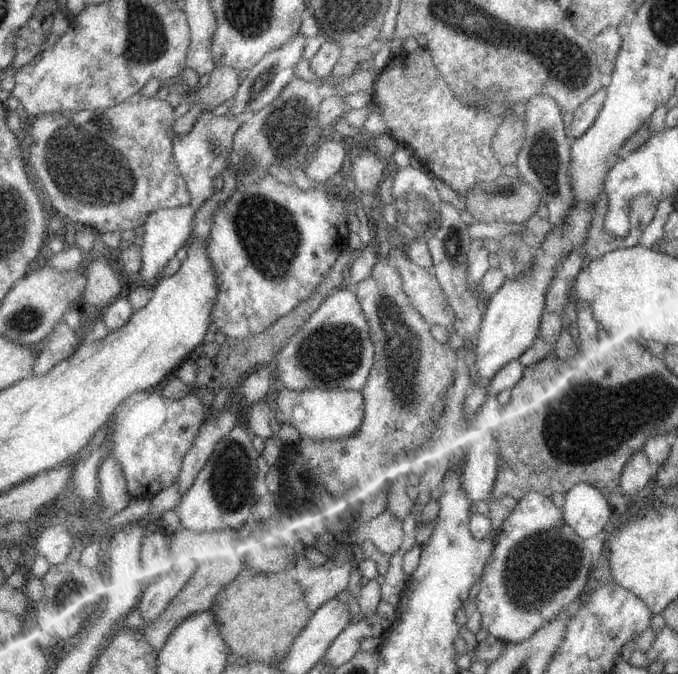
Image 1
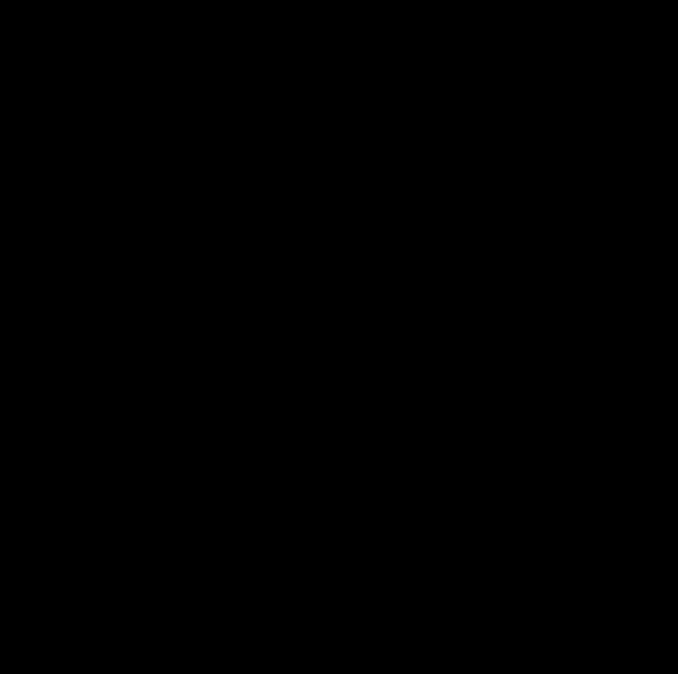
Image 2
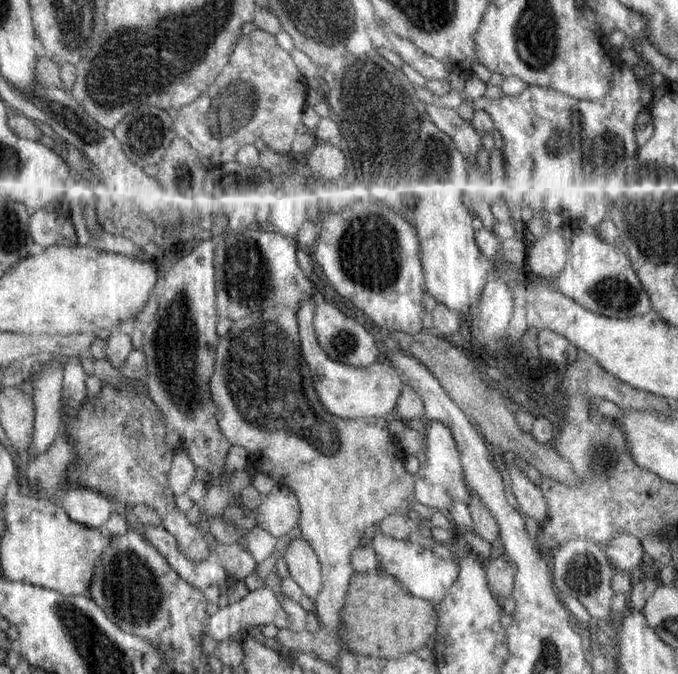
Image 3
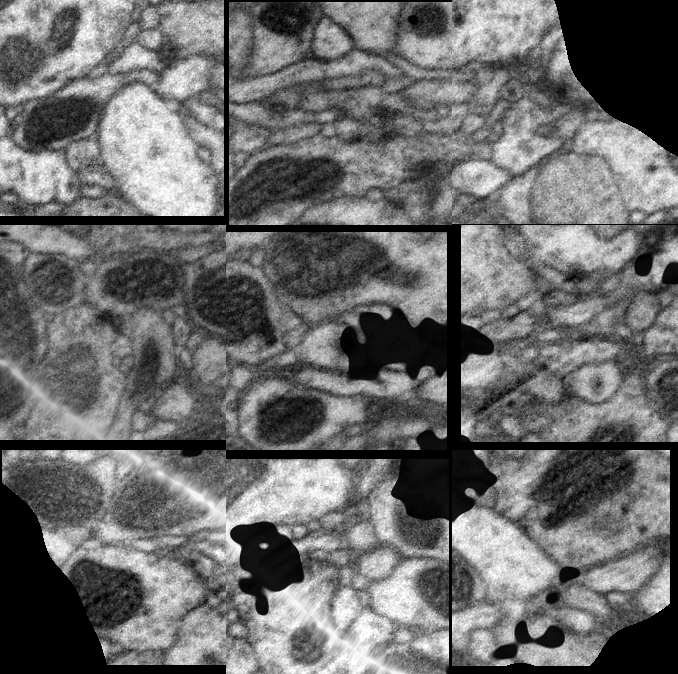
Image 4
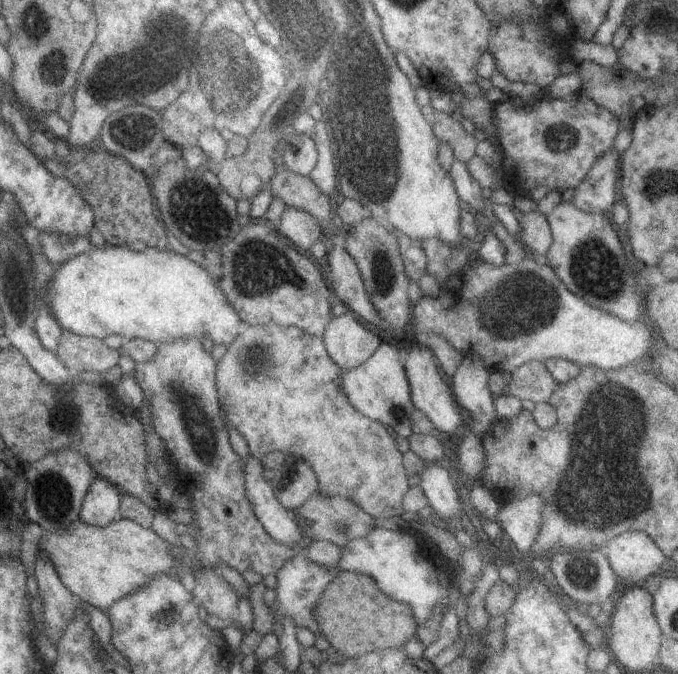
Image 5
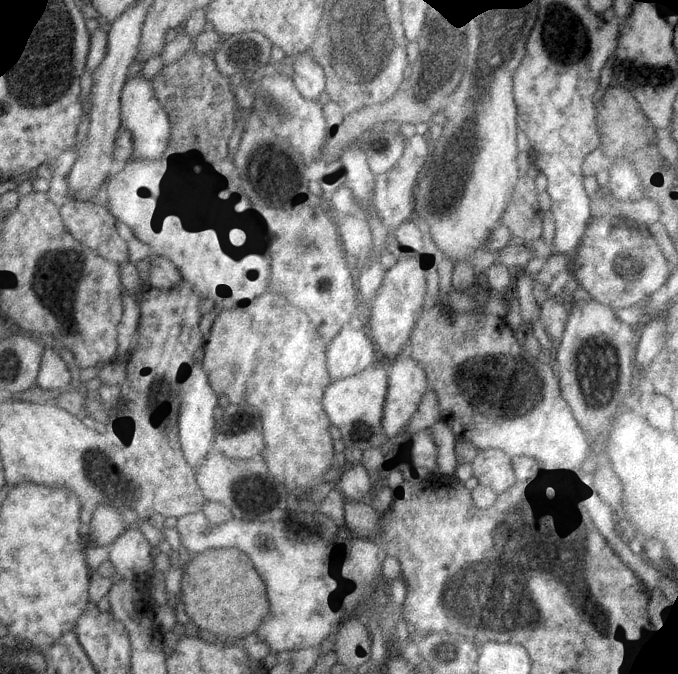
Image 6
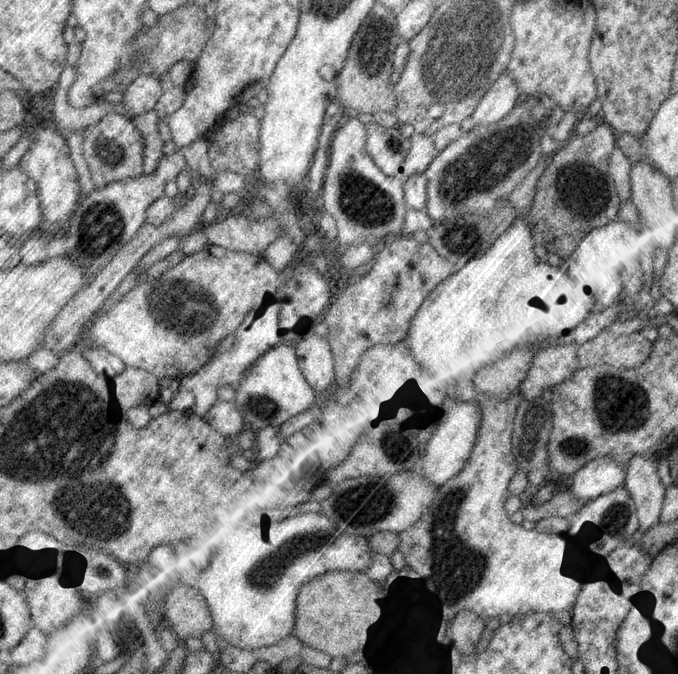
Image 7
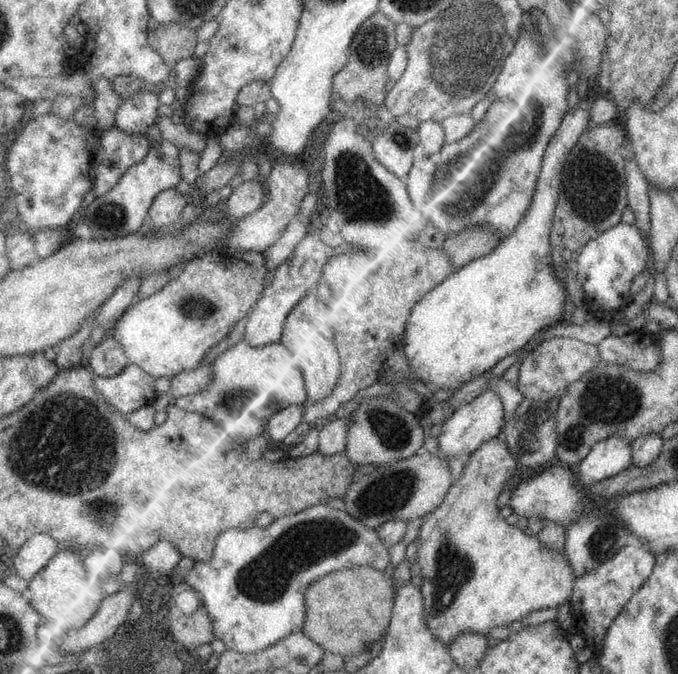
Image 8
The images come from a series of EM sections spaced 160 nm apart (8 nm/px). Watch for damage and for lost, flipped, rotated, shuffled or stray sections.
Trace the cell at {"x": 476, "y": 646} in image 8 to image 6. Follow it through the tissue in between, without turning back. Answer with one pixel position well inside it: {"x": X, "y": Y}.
{"x": 105, "y": 527}

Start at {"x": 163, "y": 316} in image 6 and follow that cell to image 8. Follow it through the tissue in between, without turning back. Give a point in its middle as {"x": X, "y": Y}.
{"x": 480, "y": 574}

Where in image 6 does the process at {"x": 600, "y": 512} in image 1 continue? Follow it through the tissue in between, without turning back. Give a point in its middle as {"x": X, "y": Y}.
{"x": 54, "y": 374}

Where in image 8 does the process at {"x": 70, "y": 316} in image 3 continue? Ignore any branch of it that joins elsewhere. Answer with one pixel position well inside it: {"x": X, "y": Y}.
{"x": 494, "y": 307}

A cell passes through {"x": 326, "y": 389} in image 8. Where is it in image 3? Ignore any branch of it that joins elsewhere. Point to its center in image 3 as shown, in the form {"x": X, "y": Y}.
{"x": 339, "y": 338}

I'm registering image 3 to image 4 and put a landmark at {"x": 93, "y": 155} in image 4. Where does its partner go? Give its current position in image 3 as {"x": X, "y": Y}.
{"x": 53, "y": 243}

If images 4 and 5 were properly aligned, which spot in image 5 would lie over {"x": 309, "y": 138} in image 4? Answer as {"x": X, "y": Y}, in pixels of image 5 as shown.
{"x": 162, "y": 431}

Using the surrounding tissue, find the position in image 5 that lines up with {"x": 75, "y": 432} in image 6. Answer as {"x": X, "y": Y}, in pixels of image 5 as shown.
{"x": 147, "y": 541}

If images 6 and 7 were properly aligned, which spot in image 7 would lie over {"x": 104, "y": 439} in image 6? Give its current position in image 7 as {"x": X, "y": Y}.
{"x": 504, "y": 531}

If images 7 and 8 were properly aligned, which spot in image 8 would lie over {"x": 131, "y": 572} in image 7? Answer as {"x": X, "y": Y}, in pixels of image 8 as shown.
{"x": 137, "y": 564}

